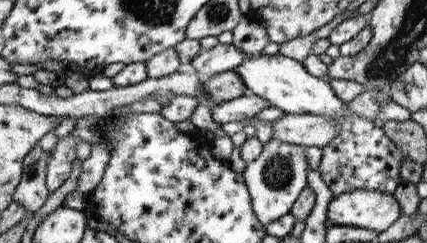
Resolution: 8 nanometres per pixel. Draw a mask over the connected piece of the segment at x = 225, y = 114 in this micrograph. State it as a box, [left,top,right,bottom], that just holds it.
[210,92,270,125]

